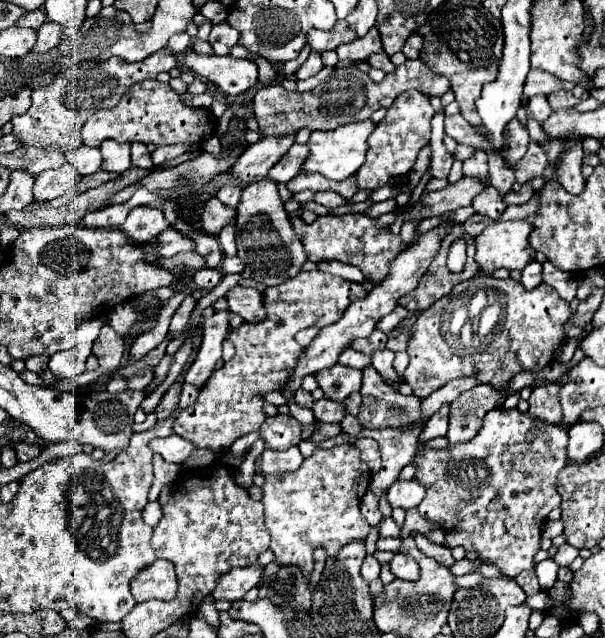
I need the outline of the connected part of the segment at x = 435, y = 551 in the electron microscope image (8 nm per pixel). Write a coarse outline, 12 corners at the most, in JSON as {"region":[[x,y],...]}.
{"region":[[422,533],[416,539],[424,555],[452,567],[456,559],[448,547],[424,539]]}

